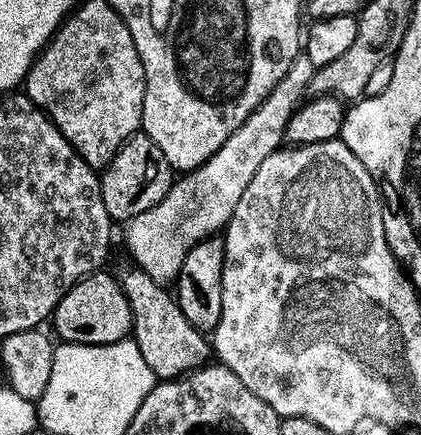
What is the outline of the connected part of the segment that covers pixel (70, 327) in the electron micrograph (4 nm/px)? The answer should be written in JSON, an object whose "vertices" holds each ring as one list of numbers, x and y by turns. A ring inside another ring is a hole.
{"vertices":[[101,270,85,276,60,299,52,323,63,343,106,345,127,337,128,317,131,315,128,298,122,293,121,283,107,272]]}

